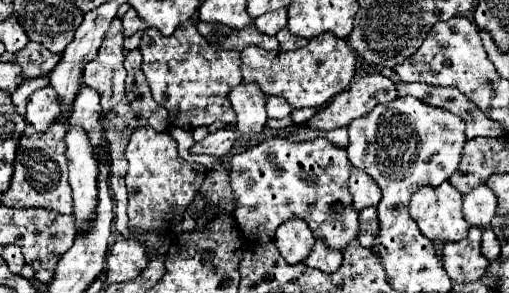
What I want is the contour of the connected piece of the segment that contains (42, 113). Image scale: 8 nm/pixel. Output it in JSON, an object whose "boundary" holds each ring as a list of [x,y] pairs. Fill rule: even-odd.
{"boundary":[[[52,87],[38,89],[28,97],[26,107],[26,121],[40,133],[48,131],[52,123],[56,123],[62,117],[60,97],[56,97],[56,91]]]}

